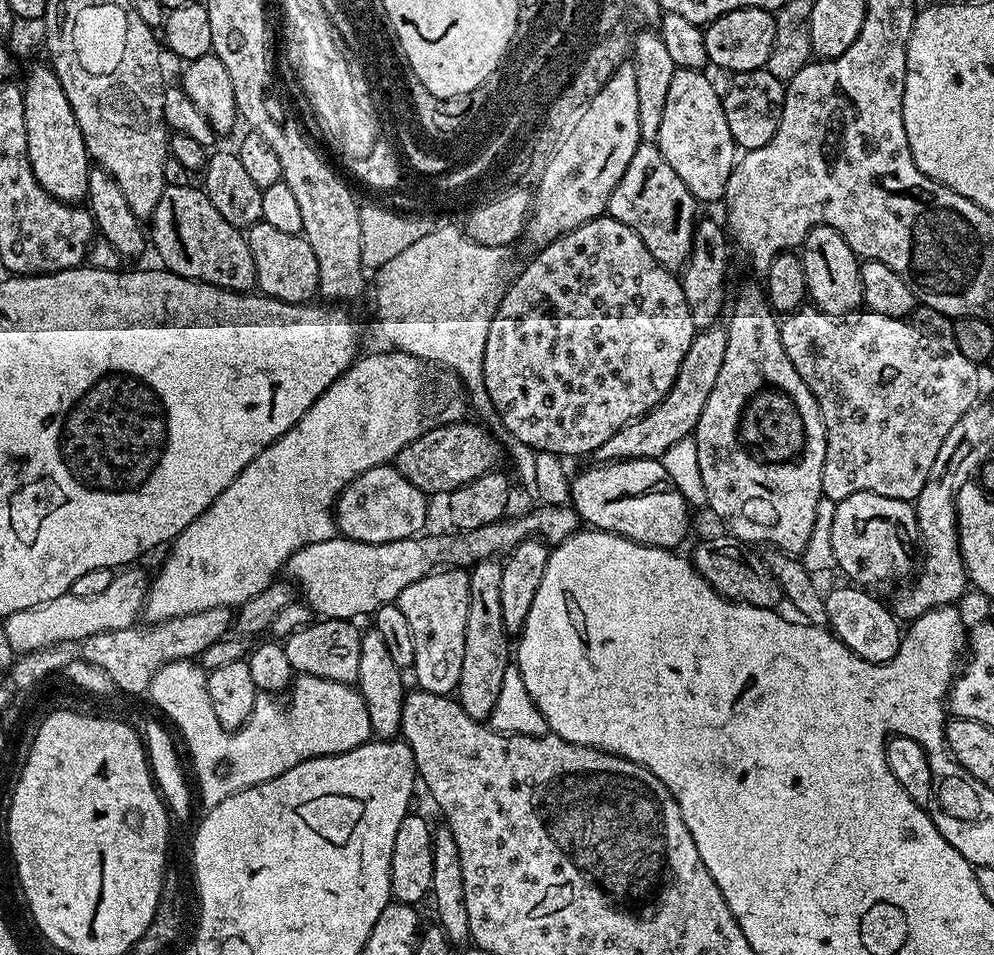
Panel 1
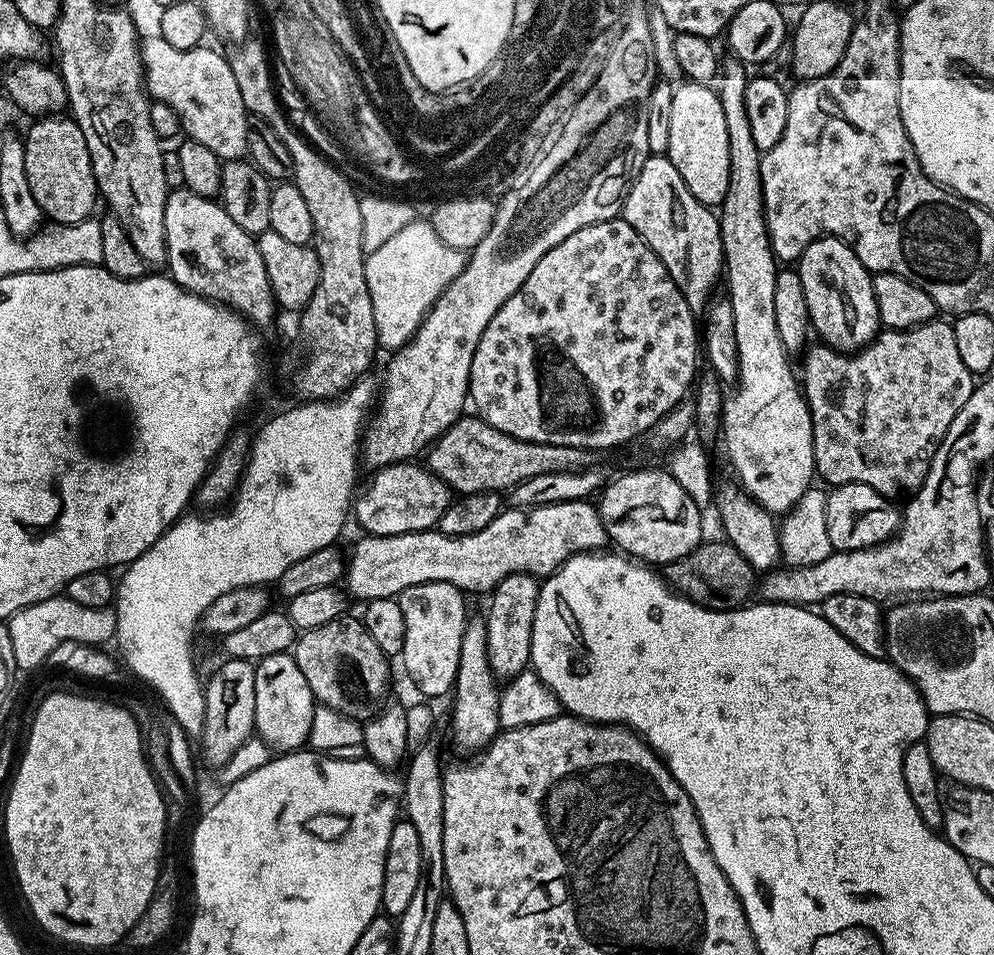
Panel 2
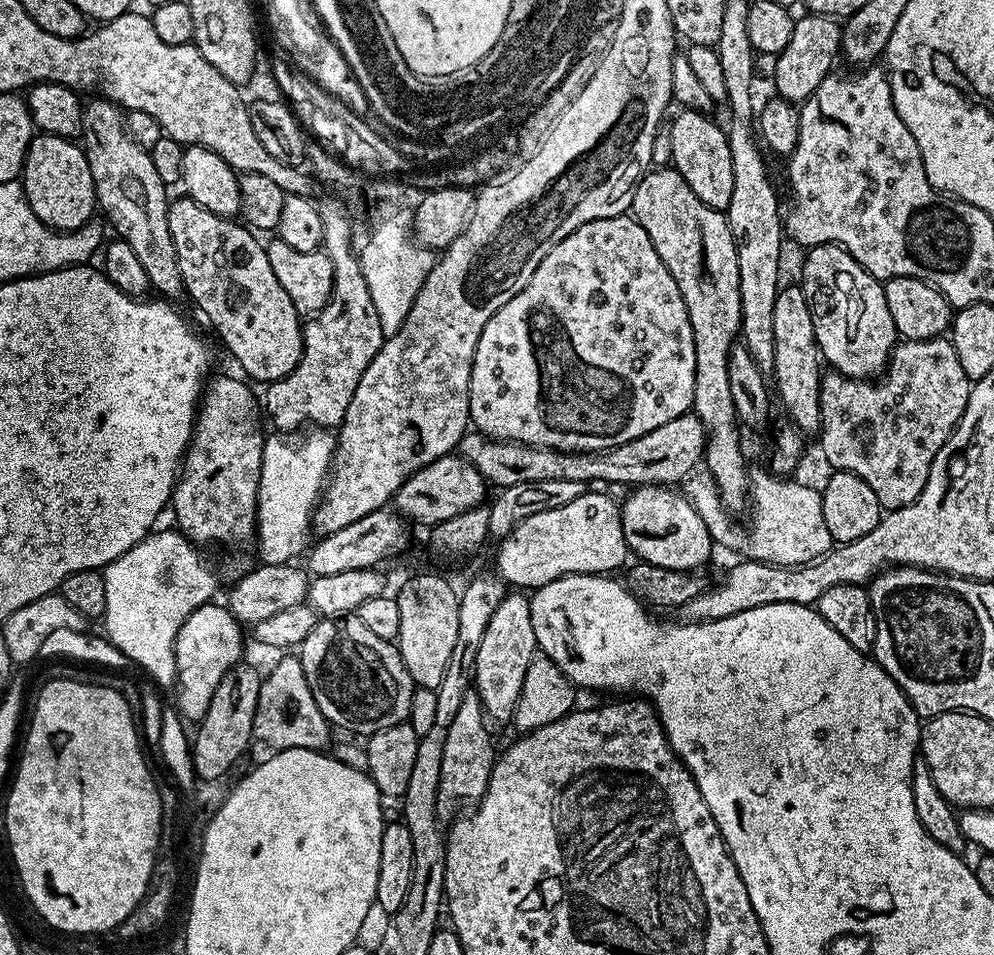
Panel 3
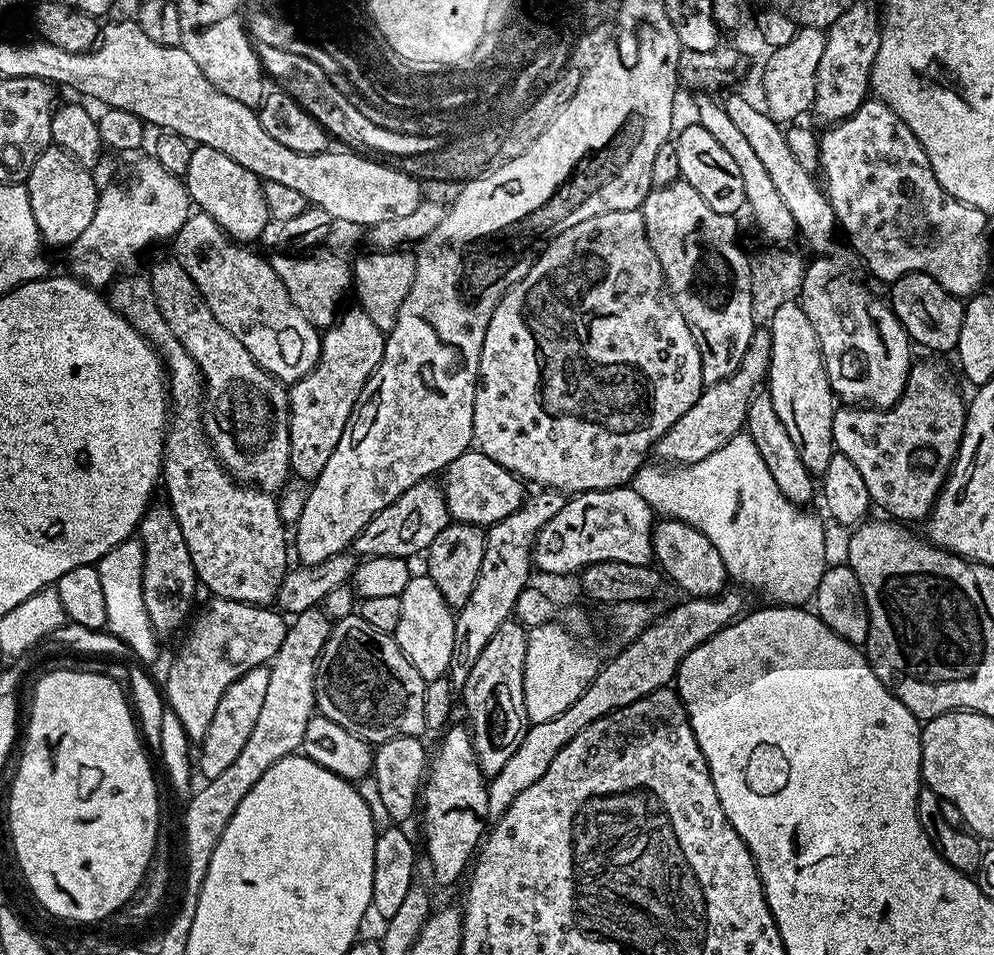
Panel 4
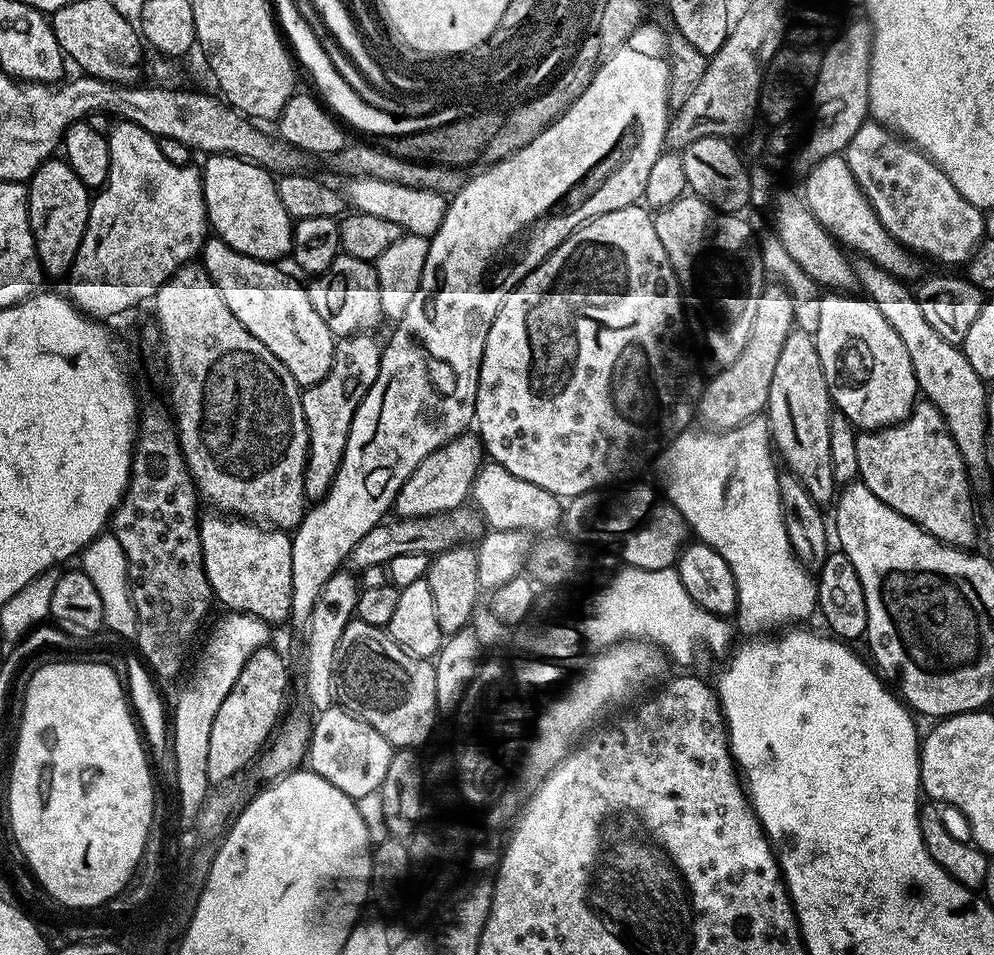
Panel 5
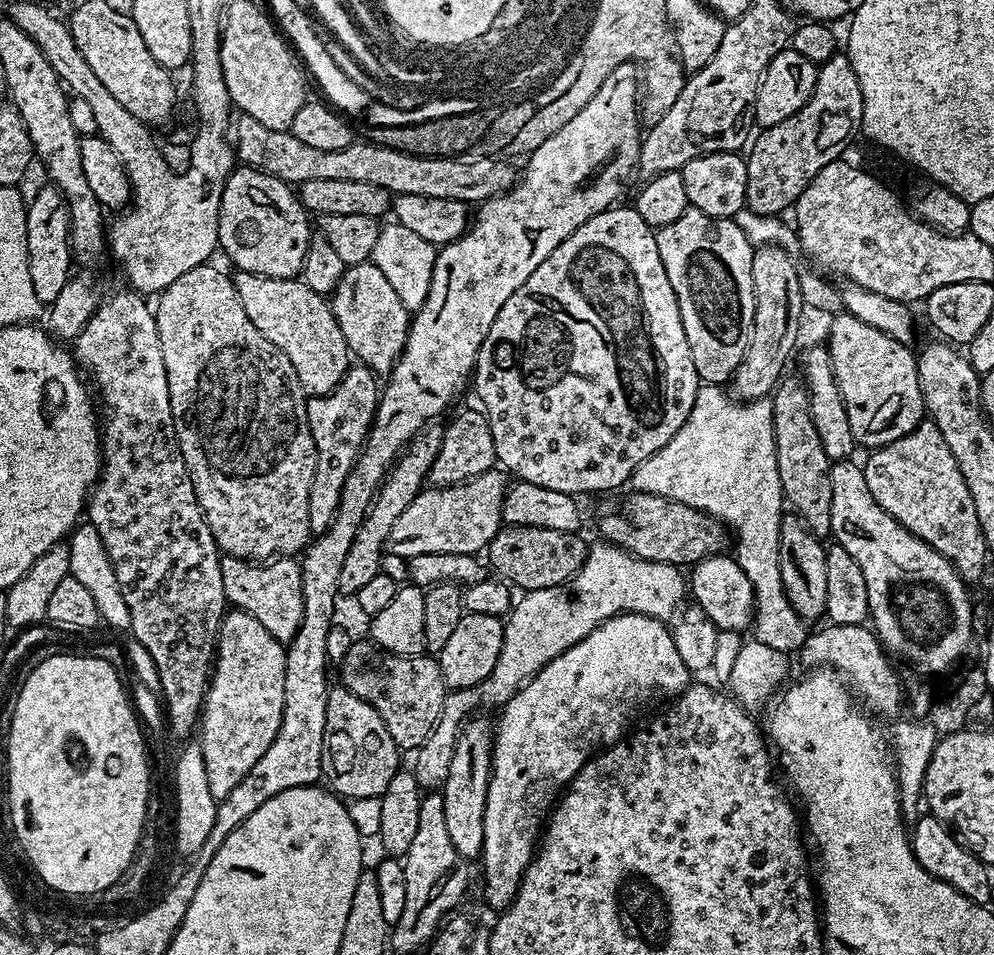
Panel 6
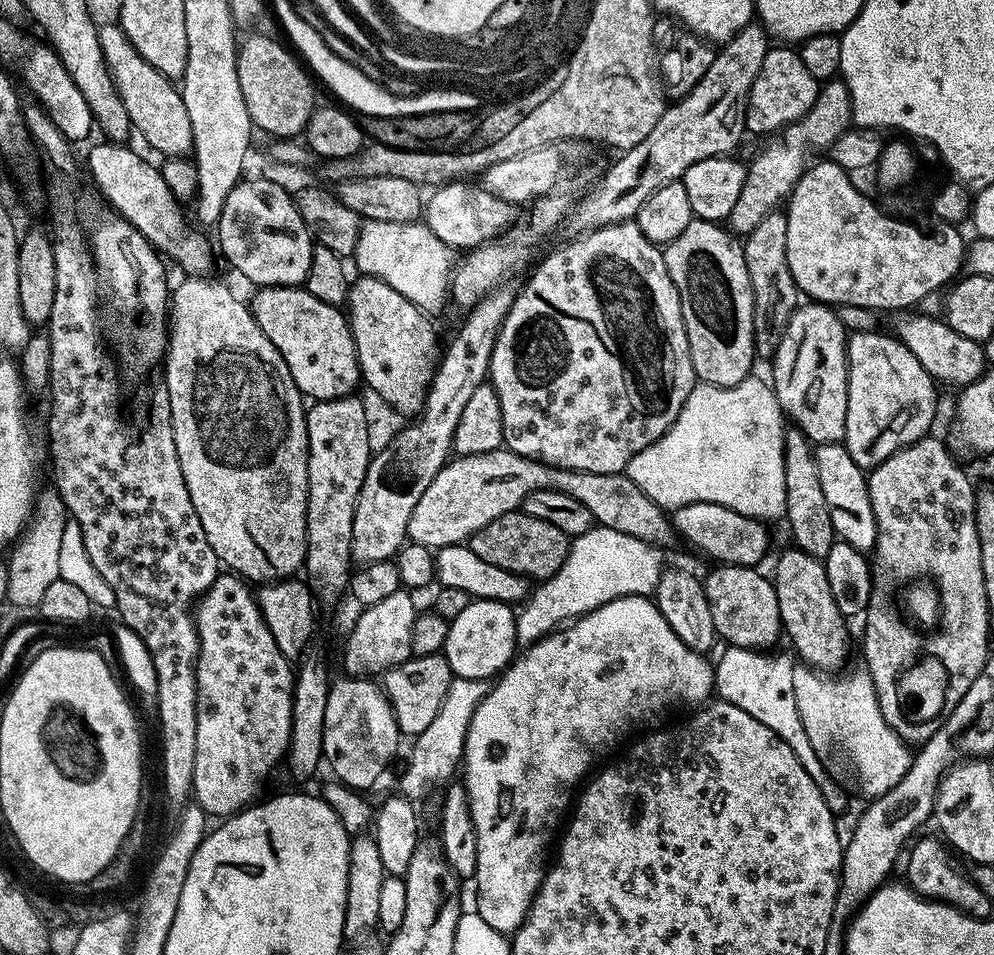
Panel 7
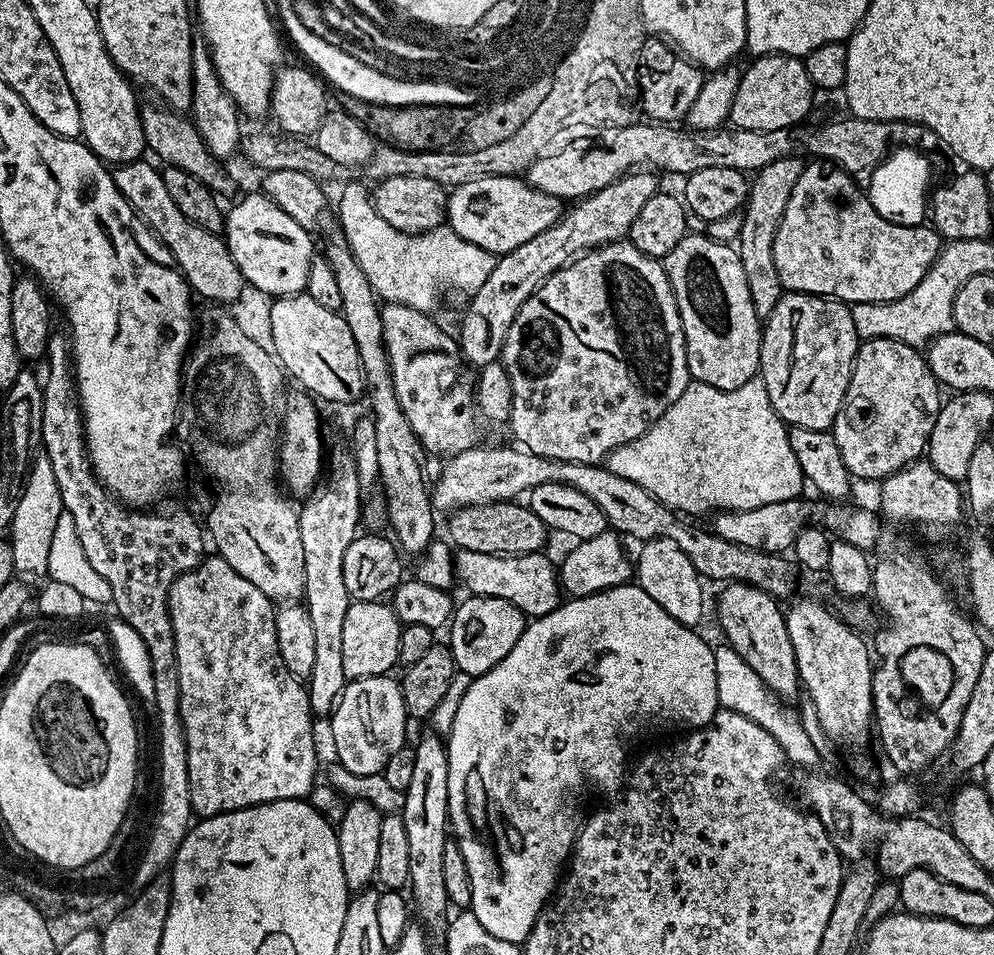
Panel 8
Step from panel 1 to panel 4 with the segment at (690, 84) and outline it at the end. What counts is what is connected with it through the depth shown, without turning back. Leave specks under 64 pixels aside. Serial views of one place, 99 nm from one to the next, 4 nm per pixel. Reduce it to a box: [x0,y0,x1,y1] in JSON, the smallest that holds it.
[674,122,746,216]

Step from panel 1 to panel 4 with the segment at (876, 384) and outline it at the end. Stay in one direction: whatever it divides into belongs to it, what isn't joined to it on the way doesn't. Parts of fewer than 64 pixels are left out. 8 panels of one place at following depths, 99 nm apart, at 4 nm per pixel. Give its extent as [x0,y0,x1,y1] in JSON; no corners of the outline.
[832,360,966,521]

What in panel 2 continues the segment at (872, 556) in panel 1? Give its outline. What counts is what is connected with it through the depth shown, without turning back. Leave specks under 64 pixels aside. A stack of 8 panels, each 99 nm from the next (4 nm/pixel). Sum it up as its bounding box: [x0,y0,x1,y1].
[826,484,901,552]

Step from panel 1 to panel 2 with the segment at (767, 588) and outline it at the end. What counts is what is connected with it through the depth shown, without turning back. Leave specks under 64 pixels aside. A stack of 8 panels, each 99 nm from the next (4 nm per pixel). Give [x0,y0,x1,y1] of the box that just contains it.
[662,538,758,610]

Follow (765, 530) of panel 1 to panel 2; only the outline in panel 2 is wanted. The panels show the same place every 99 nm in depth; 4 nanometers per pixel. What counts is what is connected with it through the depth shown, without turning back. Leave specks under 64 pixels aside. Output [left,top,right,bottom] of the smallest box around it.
[718,58,816,514]

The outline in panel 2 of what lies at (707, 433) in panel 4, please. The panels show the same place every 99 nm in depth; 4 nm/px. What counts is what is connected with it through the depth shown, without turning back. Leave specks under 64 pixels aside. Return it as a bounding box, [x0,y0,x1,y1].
[426,415,597,496]

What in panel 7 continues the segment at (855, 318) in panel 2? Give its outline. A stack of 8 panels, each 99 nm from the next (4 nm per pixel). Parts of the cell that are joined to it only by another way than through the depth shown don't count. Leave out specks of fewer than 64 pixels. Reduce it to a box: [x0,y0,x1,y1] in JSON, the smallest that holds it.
[842,331,937,470]

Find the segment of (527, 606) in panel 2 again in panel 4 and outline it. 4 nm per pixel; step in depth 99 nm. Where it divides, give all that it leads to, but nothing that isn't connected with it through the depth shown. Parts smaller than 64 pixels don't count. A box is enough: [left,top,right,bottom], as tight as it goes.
[462,618,530,778]

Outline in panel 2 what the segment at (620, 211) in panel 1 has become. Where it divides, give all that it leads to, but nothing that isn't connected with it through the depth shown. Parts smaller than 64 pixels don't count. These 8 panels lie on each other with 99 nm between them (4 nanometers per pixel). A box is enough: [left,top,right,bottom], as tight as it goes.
[622,155,724,313]

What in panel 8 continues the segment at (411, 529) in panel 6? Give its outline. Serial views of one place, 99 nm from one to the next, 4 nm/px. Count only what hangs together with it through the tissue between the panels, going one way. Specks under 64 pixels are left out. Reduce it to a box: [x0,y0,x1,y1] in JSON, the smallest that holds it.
[432,446,797,598]

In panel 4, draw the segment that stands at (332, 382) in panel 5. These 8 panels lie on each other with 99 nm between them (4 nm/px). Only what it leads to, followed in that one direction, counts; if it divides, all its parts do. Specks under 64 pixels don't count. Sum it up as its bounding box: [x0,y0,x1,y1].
[288,306,385,482]

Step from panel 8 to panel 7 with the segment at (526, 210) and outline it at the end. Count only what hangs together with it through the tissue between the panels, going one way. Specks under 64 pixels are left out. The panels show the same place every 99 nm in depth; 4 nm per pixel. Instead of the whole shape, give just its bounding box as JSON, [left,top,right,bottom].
[422,182,517,250]

